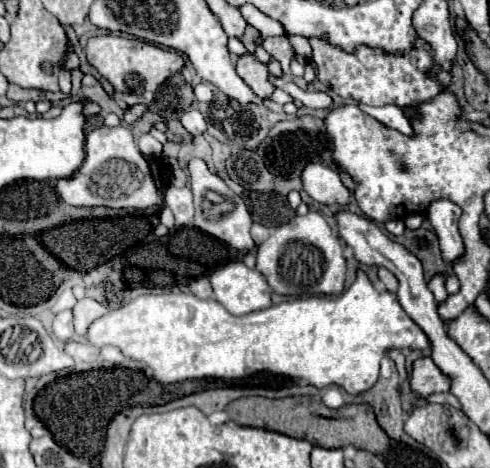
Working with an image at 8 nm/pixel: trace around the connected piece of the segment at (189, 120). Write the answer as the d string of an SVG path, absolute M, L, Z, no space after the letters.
M199 110L183 112L181 114L181 124L193 136L199 136L199 134L203 134L207 130L207 122L205 122L205 118L203 118L203 114Z

